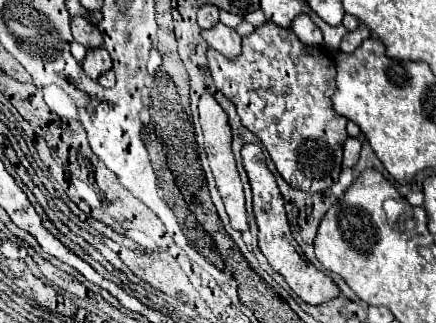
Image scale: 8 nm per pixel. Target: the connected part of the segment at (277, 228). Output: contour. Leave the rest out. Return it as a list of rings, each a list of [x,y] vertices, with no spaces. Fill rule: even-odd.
[[[244,144],[242,146],[242,164],[248,174],[250,188],[252,188],[252,208],[254,208],[254,216],[256,216],[256,224],[258,224],[258,246],[260,246],[260,252],[266,256],[268,264],[278,274],[282,274],[284,280],[288,282],[288,286],[292,288],[292,292],[308,304],[322,304],[322,302],[328,302],[328,300],[340,296],[340,290],[334,284],[334,280],[328,278],[324,272],[316,270],[314,264],[308,264],[306,258],[300,254],[302,250],[298,248],[298,242],[292,238],[292,232],[288,226],[282,194],[276,186],[274,174],[266,166],[266,158],[264,158],[260,146]]]

